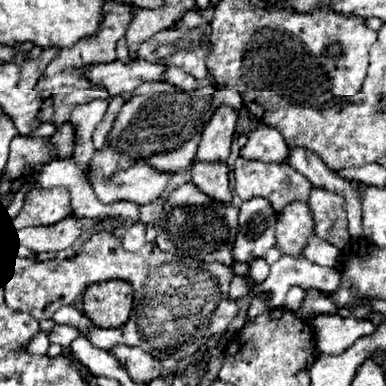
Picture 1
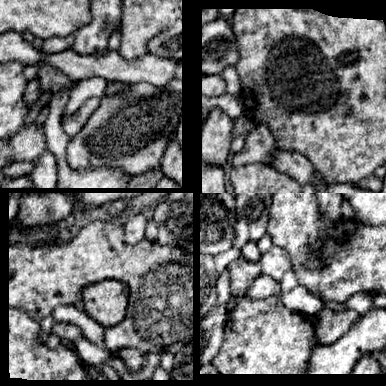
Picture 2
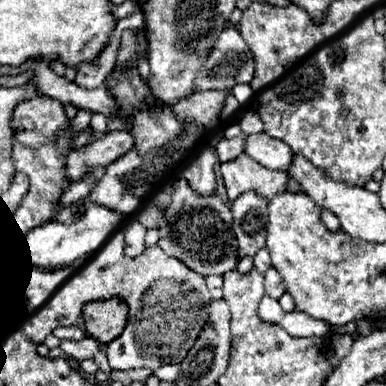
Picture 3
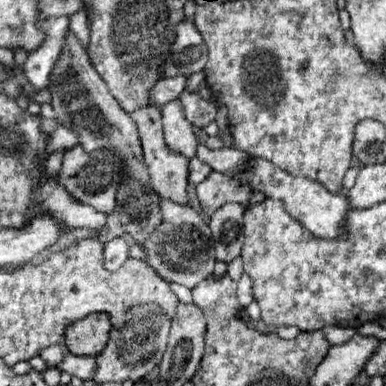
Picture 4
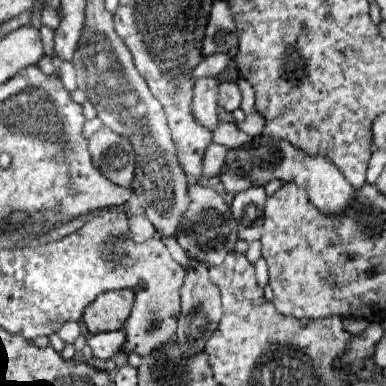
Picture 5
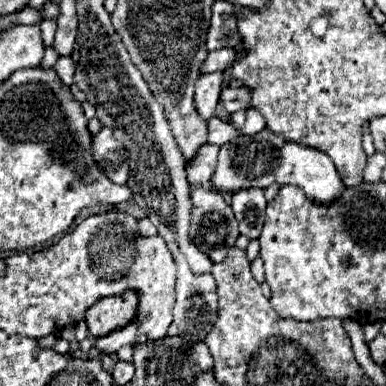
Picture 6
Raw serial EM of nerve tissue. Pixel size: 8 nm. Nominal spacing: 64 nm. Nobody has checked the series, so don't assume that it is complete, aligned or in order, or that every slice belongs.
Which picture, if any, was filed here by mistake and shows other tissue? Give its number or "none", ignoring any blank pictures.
none

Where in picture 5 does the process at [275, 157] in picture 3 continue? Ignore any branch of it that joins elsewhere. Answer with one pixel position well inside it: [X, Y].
[228, 134]

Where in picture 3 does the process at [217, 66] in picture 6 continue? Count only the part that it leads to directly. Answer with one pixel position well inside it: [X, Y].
[204, 107]

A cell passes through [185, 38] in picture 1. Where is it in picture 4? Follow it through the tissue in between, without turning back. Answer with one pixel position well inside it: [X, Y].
[188, 55]

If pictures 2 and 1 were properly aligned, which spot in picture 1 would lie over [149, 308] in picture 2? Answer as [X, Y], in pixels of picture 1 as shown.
[152, 313]

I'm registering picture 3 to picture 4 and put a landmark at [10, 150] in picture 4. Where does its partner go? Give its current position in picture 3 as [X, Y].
[54, 149]

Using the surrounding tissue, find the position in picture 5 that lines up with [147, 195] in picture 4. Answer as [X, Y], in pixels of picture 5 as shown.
[170, 175]

